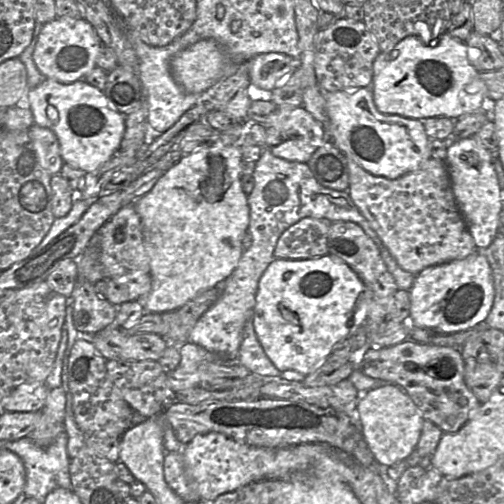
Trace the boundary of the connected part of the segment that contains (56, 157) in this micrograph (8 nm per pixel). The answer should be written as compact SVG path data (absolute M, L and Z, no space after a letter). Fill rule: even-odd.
M35 123L28 129L34 142L41 165L51 174L59 174L64 161L61 156L60 144L56 134Z

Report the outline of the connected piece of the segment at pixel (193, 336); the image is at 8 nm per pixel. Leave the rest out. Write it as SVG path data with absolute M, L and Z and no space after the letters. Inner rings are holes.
M263 148L261 156L256 162L252 176L254 178L254 188L247 198L250 211L248 232L252 235L252 245L249 249L243 252L235 270L224 280L224 289L219 299L199 318L193 327L189 335L190 342L205 348L209 352L212 352L221 358L224 358L224 360L238 361L238 353L243 339L245 323L249 319L254 318L258 283L267 267L274 259L276 259L274 256L274 250L278 239L287 228L305 217L326 219L331 222L350 221L358 224L378 247L384 263L394 277L398 290L409 291L411 289L416 275L403 270L397 264L377 233L372 229L367 219L361 214L352 201L348 190L338 191L324 187L316 180L307 163L288 161L276 157L267 148Z

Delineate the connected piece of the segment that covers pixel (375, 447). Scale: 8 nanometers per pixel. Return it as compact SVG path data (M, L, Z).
M387 384L361 395L357 405L360 432L378 464L389 467L405 460L415 449L424 419L400 387Z

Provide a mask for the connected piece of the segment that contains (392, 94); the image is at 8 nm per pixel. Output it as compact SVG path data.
M432 27L439 38L436 46L430 46L416 35L409 35L396 44L390 52L380 52L373 63L373 80L371 90L376 108L388 115L399 115L423 121L433 117L447 117L456 121L458 118L473 112L487 111L487 88L478 72L468 58L468 46L460 39L443 32L439 27Z

